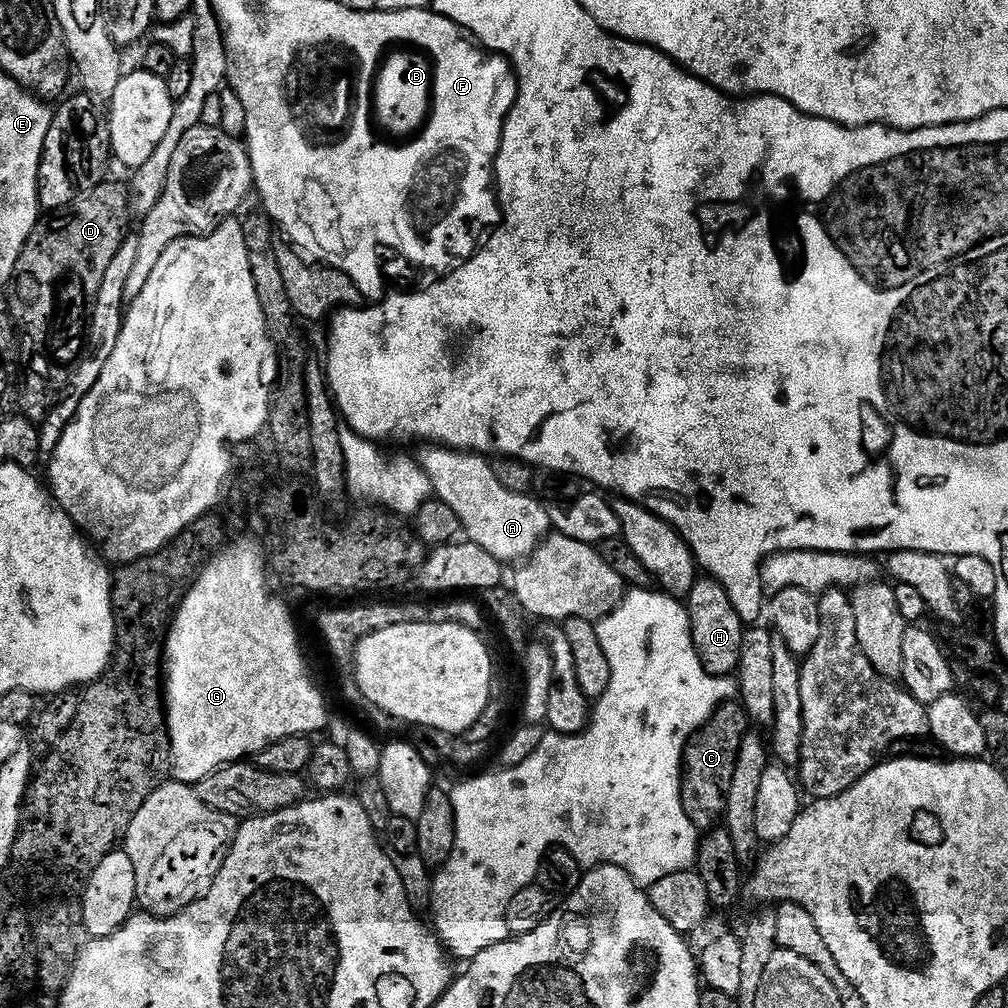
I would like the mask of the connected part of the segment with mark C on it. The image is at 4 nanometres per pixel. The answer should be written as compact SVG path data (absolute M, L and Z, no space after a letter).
M729 702L721 704L716 713L700 727L699 732L684 747L684 763L680 773L680 797L686 818L703 834L715 827L724 815L728 801L730 782L734 778L734 766L738 750L750 731L748 714L743 704Z

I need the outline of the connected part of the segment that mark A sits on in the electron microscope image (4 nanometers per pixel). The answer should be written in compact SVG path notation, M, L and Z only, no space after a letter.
M443 446L421 448L424 449L418 455L418 463L430 478L435 499L454 510L463 535L471 543L482 546L486 554L494 554L494 558L505 565L515 565L527 560L553 531L548 508L540 505L541 501L535 495L506 490L485 457L475 452L456 452Z

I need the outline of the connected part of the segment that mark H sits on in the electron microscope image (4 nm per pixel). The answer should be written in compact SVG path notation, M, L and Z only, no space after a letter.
M697 579L691 594L686 597L686 607L692 623L694 650L704 663L704 668L714 676L731 677L740 666L746 626L738 618L738 610L734 610L726 590L717 580Z

